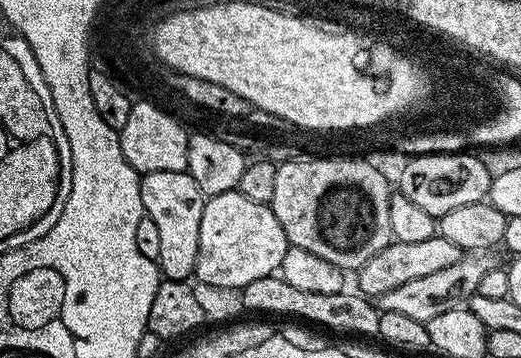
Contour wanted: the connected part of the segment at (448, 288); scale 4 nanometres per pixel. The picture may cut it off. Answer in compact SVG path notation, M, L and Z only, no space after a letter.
M463 255L460 262L448 266L445 270L436 270L436 274L427 274L424 278L404 282L404 286L396 286L396 290L388 290L388 294L377 297L377 307L384 312L393 310L408 318L416 318L416 322L426 325L429 320L436 318L436 314L444 314L444 310L459 307L477 293L484 276L496 268L496 262L490 256L493 255Z

